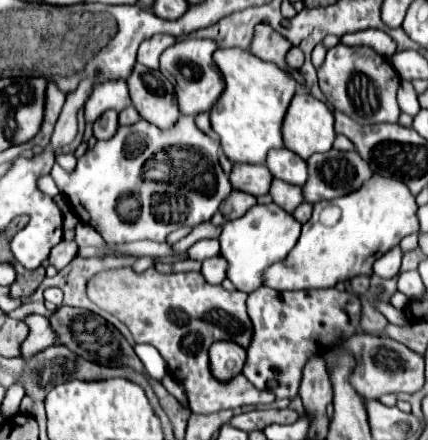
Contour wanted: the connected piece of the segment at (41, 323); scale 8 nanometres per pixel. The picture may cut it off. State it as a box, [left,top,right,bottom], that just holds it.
[21,315,59,359]

